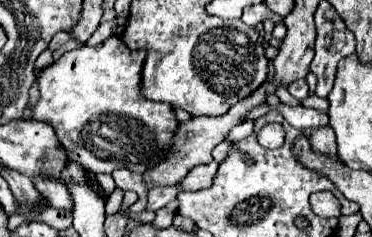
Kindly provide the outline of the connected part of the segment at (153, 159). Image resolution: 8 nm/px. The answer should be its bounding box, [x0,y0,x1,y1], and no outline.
[33,36,177,174]

